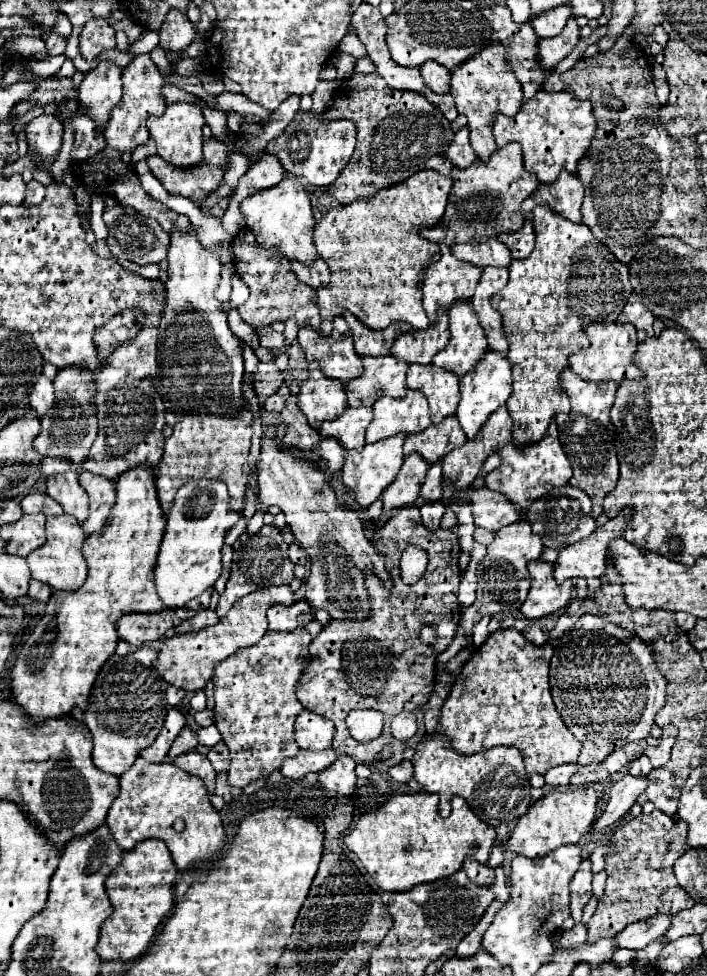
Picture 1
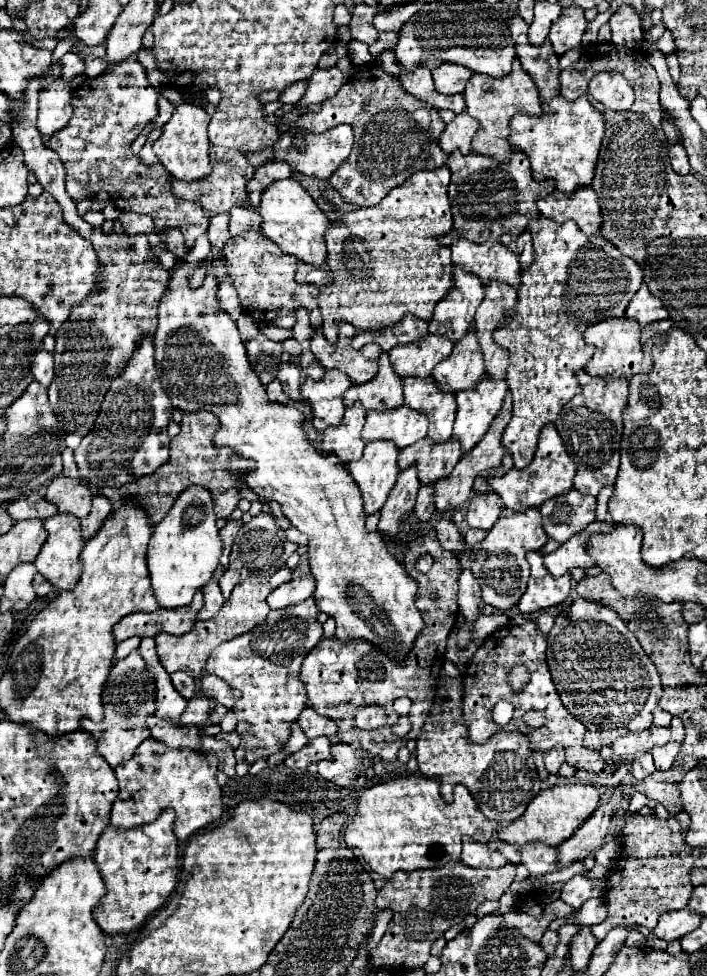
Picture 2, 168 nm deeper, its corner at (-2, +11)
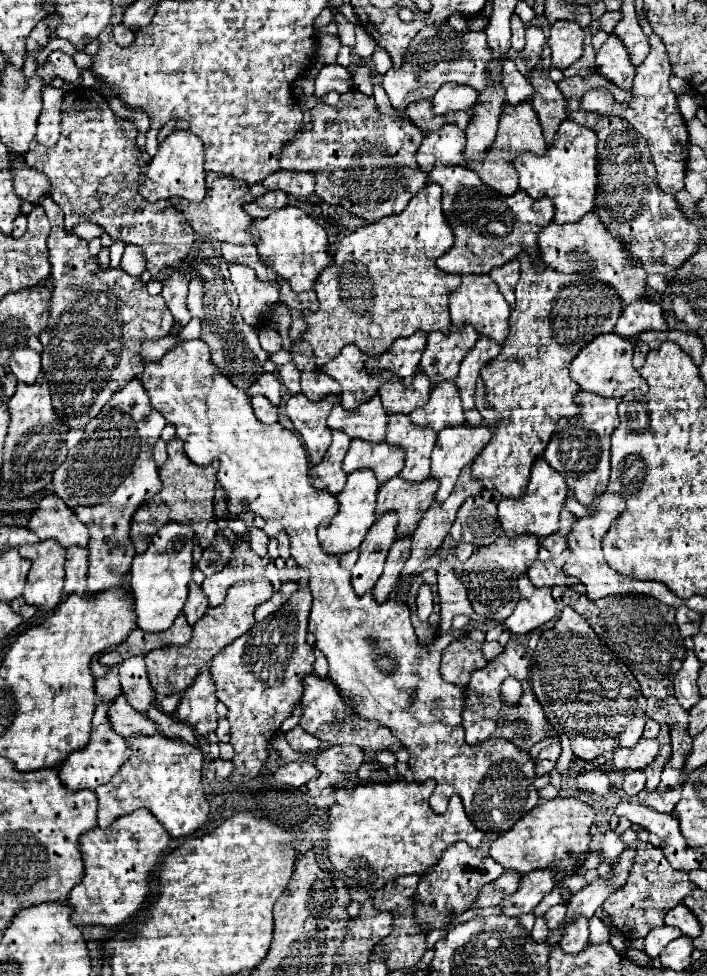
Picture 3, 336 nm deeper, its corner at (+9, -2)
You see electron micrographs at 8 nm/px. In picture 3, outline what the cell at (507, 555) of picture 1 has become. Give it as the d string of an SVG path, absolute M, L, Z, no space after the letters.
M499 536L493 544L477 548L471 558L465 562L465 570L461 574L461 582L467 590L467 596L477 614L503 624L503 620L513 612L519 596L517 596L517 576L527 572L527 564L537 558L539 538L537 536L517 536L509 540L507 536Z

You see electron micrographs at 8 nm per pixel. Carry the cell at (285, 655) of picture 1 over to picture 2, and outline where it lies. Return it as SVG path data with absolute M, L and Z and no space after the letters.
M310 617L310 621L304 619L302 625L258 625L252 631L222 643L210 653L206 671L240 691L240 699L234 707L238 717L236 733L242 737L242 743L236 749L236 775L246 775L254 761L274 755L286 745L292 733L292 721L298 719L308 701L306 687L300 681L300 667L304 657L316 647L320 639L322 627L312 625Z

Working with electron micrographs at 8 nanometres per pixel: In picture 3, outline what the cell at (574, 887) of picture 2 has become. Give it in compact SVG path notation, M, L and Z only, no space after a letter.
M559 904L559 906L549 908L549 912L545 912L547 926L549 926L549 928L561 926L561 924L563 924L563 918L565 918L565 912L567 912L567 906L565 906L565 904Z

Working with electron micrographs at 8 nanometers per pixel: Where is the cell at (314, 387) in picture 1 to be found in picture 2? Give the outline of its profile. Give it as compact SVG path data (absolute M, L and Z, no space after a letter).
M326 371L326 377L322 381L306 379L306 383L300 387L300 395L304 401L312 407L312 423L316 431L324 431L328 427L338 427L342 423L344 415L344 403L342 393L352 385L350 377L342 371Z

